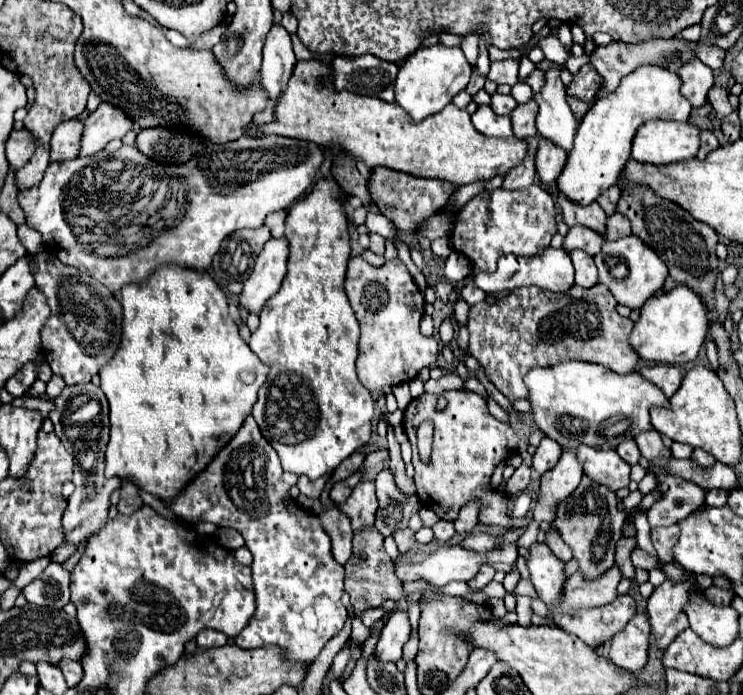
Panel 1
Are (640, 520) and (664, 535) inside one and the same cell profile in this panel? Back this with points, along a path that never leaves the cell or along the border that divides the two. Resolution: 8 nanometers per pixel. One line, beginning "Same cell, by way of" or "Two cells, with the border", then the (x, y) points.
Two cells, with the border (652, 527), (651, 542), (653, 542), (653, 546), (655, 547), (655, 550), (657, 550), (657, 556)

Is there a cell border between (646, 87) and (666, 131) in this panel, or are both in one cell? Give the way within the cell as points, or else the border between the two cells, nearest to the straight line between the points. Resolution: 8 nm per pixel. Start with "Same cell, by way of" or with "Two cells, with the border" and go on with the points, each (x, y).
Two cells, with the border (631, 158), (632, 141), (637, 128), (640, 128), (641, 124), (649, 120), (689, 121)

